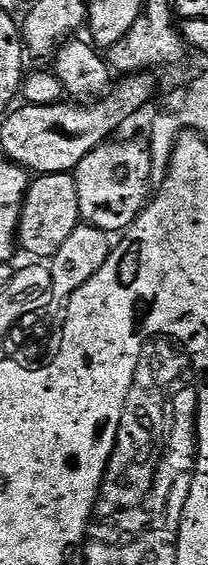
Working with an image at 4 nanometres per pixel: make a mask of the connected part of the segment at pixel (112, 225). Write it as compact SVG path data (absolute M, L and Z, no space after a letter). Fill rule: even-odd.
M108 140L96 150L89 151L73 172L80 219L86 225L101 228L112 236L125 232L135 223L153 194L150 149L139 142L115 141Z

